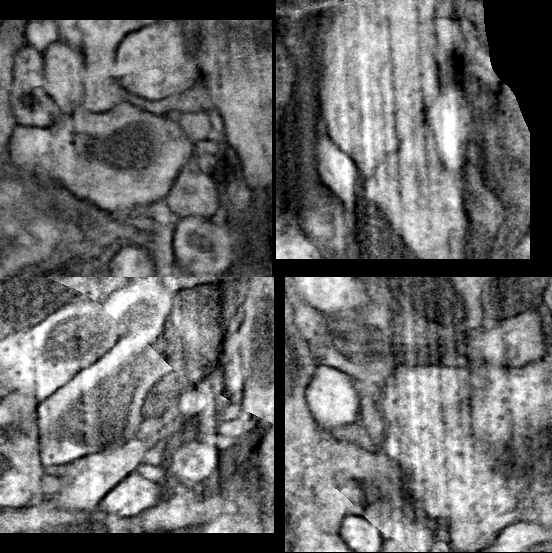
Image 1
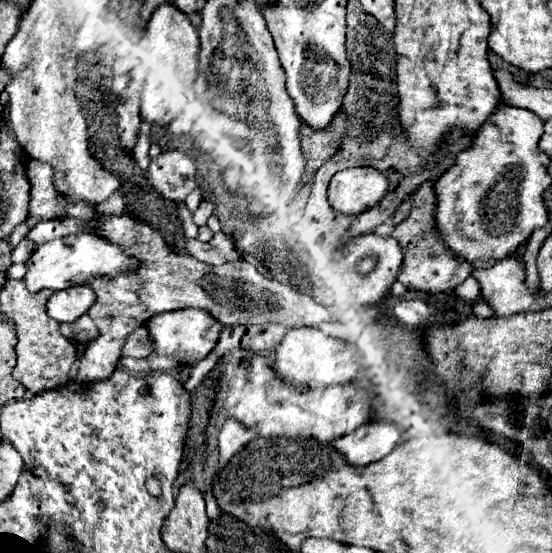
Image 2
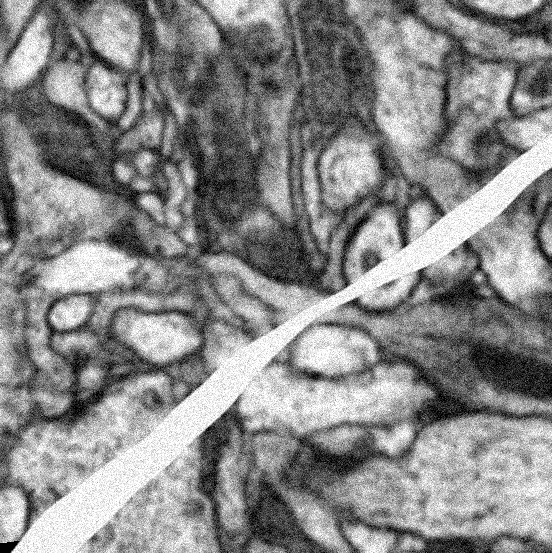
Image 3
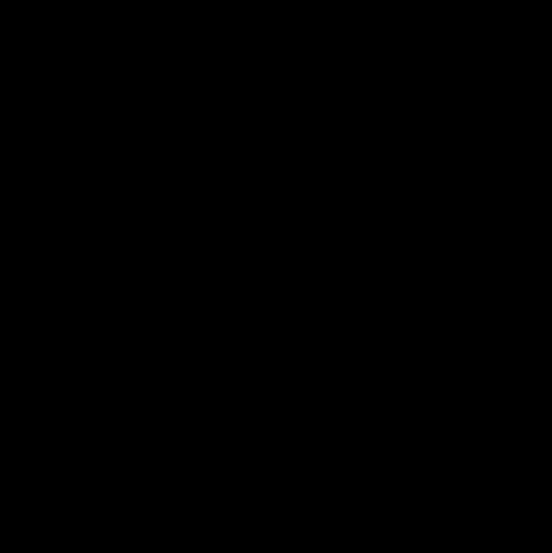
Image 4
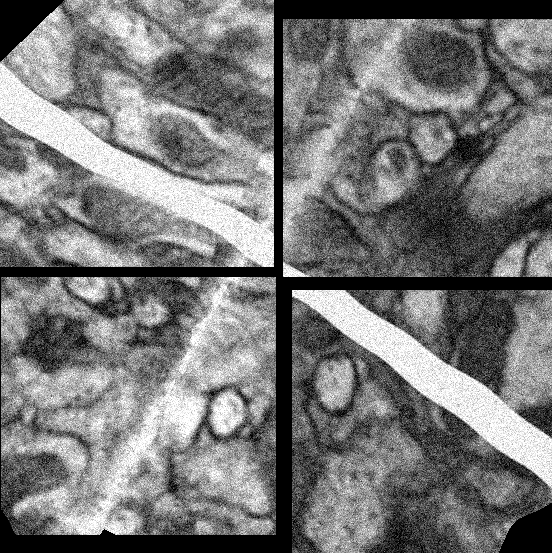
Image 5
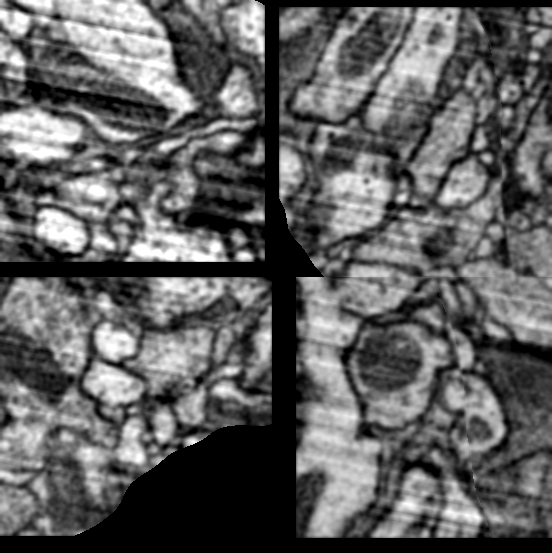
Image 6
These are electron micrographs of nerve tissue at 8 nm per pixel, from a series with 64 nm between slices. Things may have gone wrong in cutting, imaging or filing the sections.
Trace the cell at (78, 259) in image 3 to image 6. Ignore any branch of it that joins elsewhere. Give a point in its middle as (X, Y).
(108, 384)

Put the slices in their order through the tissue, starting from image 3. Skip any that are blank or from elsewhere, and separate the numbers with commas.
3, 2, 1, 5, 6

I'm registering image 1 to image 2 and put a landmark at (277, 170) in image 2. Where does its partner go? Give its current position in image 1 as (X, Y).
(133, 319)

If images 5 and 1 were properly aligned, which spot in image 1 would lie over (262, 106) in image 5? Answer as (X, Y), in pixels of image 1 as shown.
(68, 270)

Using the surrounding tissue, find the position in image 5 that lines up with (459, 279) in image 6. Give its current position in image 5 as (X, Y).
(502, 131)

